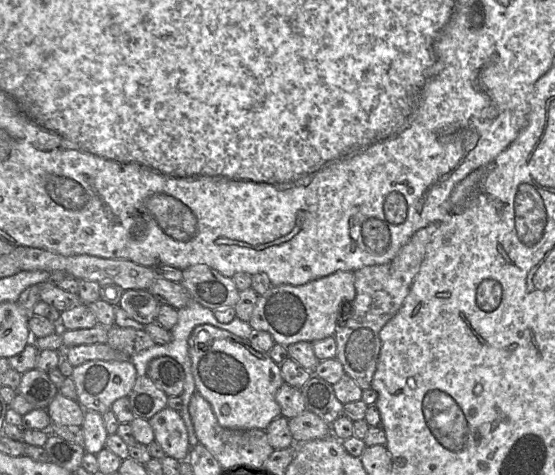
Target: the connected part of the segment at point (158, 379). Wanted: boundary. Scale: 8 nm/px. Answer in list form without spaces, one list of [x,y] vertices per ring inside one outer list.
[[[171,357],[153,359],[147,366],[146,376],[168,397],[179,397],[184,390],[184,370]]]

